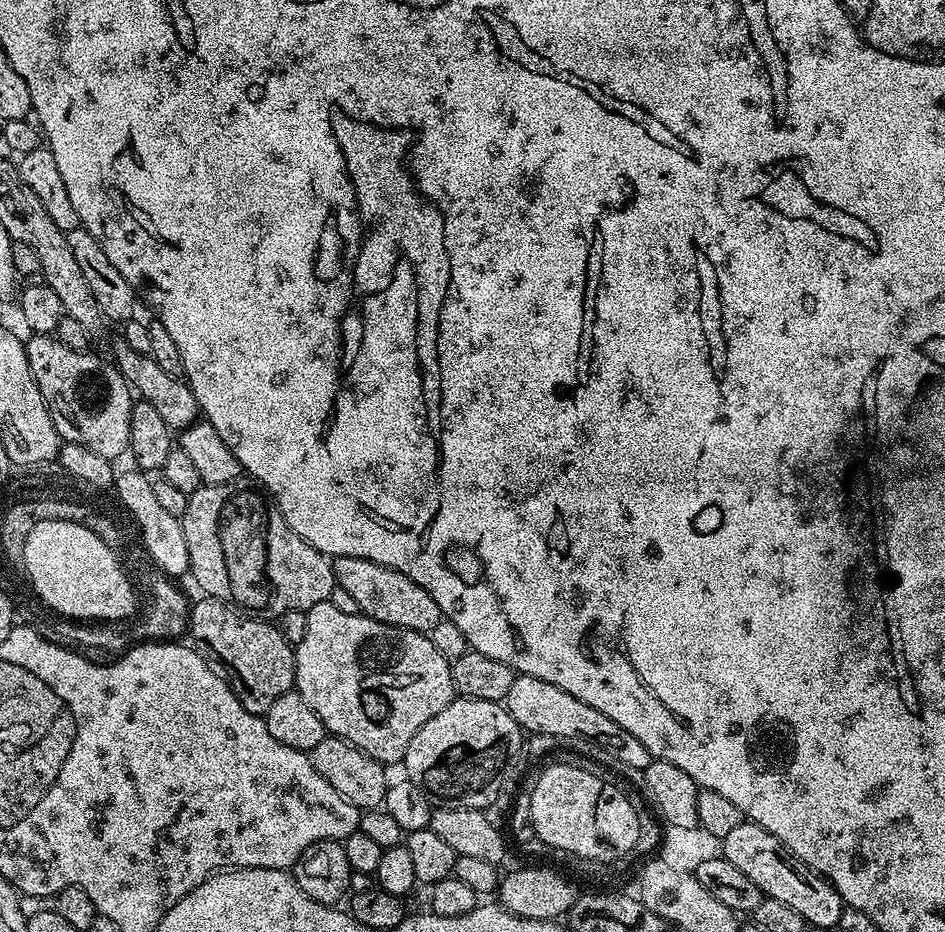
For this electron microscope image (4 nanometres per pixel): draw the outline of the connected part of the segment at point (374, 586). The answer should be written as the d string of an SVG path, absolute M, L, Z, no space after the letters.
M338 556L332 560L332 573L336 586L348 591L358 601L361 613L378 622L427 634L434 630L434 626L438 626L442 618L438 602L434 602L434 598L430 598L430 594L426 594L418 582L406 578L406 574L398 570L370 562L366 558Z

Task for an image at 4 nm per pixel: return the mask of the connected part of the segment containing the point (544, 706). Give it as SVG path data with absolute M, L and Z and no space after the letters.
M518 674L514 678L514 686L510 686L510 694L506 694L502 703L514 718L514 722L518 722L518 726L525 733L550 734L557 742L593 740L594 743L601 744L606 751L613 752L626 767L636 770L650 766L650 762L654 759L650 750L646 750L646 746L642 746L642 742L638 742L634 734L622 730L618 722L606 718L606 714L601 714L599 710L594 710L594 706L586 706L586 702L574 698L574 694L558 690L554 682L542 682L542 678Z

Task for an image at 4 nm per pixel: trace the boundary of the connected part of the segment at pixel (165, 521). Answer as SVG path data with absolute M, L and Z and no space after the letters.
M139 470L121 471L114 481L114 493L118 504L129 511L129 514L141 530L141 538L149 551L153 565L169 578L180 578L189 571L190 550L186 550L186 538L182 534L180 517L170 514L158 503L154 495L154 483L145 473Z

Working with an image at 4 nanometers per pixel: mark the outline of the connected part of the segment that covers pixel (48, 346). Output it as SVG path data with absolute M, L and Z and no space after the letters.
M32 334L27 337L26 343L24 345L26 350L26 358L30 362L30 370L34 374L34 382L38 382L38 390L42 390L42 398L46 402L48 407L48 412L52 416L52 421L54 426L58 430L58 434L65 441L76 442L79 441L81 444L90 446L90 450L96 451L98 454L102 454L102 458L106 458L110 461L115 461L116 456L120 456L129 451L128 443L130 442L130 414L132 413L132 405L134 403L134 393L131 388L129 388L126 378L120 371L116 369L115 363L111 359L103 360L100 356L95 356L92 350L86 352L75 352L70 350L70 346L66 346L62 341L56 339L55 335L52 334Z

